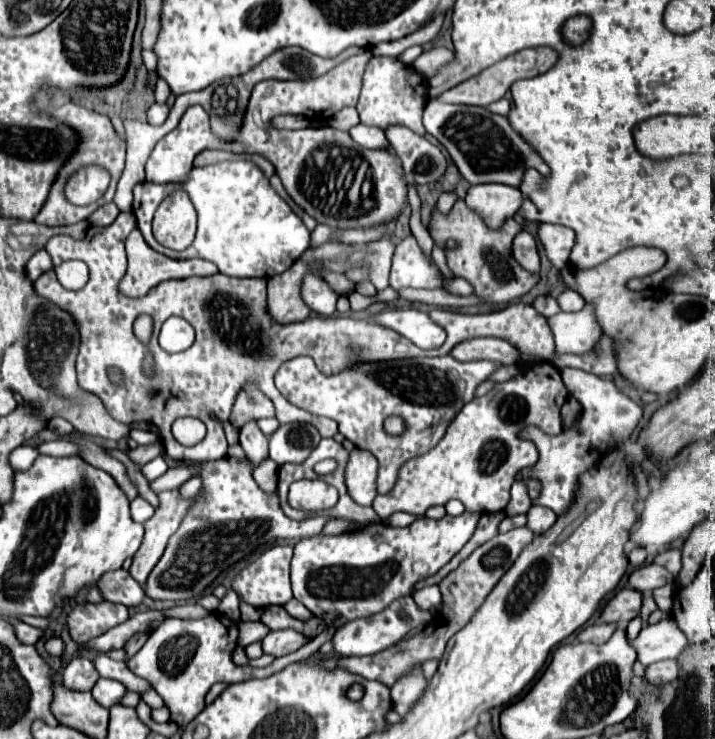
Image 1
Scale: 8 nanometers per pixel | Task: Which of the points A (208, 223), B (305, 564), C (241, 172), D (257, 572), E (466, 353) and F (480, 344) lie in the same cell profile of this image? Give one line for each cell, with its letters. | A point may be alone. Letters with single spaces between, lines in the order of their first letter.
A C
B
D
E F

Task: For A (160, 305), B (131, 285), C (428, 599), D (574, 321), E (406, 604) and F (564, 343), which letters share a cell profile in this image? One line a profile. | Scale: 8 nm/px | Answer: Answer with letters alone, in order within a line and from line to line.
A
B
C
D F
E

